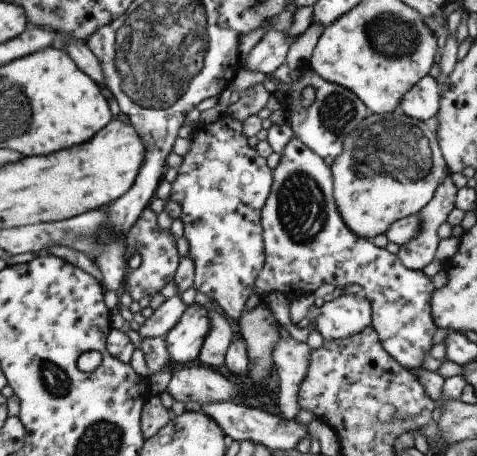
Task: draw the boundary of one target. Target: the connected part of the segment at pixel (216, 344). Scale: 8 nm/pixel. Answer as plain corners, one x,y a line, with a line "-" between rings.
196,293
193,300
197,306
207,310
209,318
209,331
205,334
196,362
216,369
224,365
225,352
231,344
232,333
227,318
217,313
210,301
213,300
209,296
200,293

